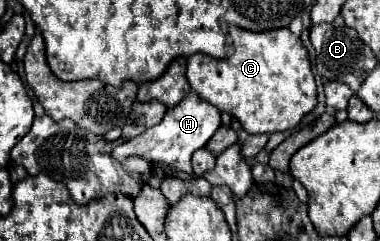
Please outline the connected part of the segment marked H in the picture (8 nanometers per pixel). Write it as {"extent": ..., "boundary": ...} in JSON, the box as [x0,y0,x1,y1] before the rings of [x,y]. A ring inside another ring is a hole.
{"extent":[111,90,221,174],"boundary":[[[191,90],[177,106],[173,106],[165,112],[165,118],[157,126],[145,130],[137,138],[131,138],[129,142],[123,142],[121,146],[115,146],[111,156],[115,160],[125,160],[129,156],[139,156],[147,162],[163,162],[163,164],[171,166],[173,170],[193,174],[193,168],[191,168],[193,152],[203,148],[209,142],[209,138],[213,136],[213,132],[217,132],[219,126],[221,126],[219,110],[215,106],[211,106],[207,100],[199,98],[197,92]]]}

